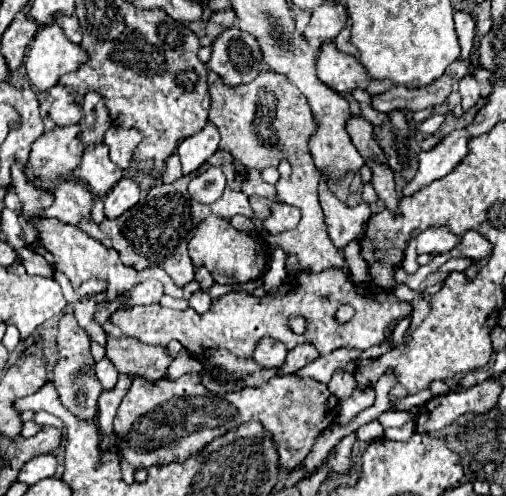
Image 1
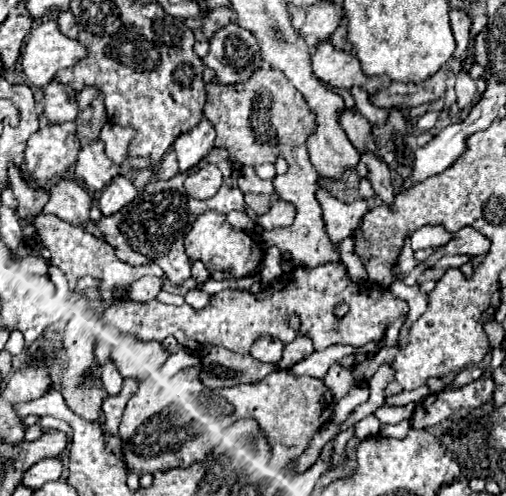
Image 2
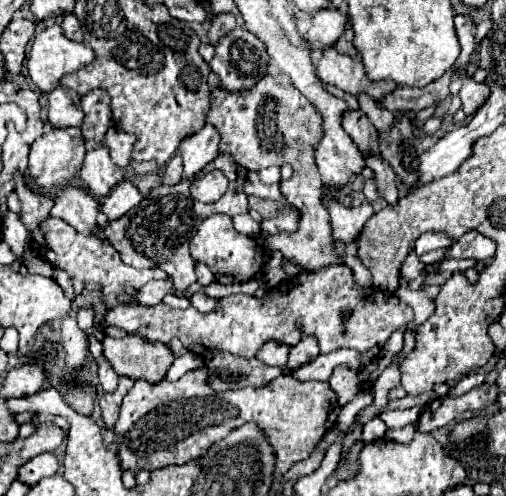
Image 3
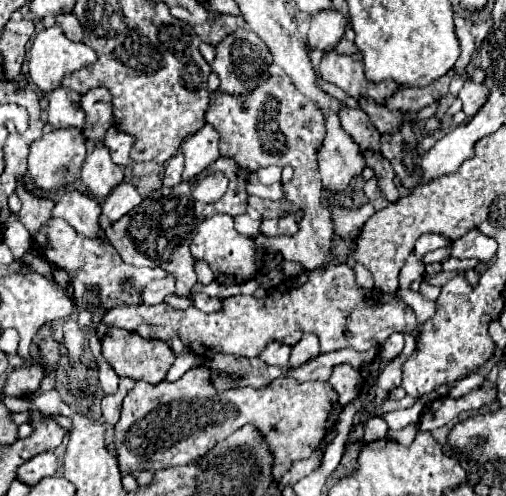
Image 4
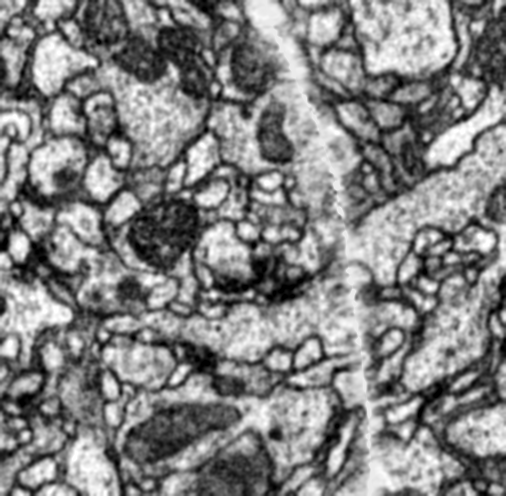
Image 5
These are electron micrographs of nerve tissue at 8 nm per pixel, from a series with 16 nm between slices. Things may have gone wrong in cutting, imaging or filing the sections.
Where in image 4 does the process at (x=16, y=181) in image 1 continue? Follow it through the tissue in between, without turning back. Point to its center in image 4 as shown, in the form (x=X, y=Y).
(x=37, y=212)

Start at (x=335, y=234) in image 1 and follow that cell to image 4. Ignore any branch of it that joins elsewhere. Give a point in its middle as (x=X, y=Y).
(x=346, y=223)

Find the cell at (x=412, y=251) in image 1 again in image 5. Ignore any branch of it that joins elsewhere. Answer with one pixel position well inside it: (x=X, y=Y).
(x=413, y=265)

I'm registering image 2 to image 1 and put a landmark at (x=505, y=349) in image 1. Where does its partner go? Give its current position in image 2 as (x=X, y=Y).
(x=500, y=345)

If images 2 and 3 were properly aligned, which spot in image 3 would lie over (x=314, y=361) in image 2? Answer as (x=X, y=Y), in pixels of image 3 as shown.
(x=319, y=365)

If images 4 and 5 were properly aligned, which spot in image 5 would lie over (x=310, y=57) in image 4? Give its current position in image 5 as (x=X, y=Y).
(x=307, y=52)

